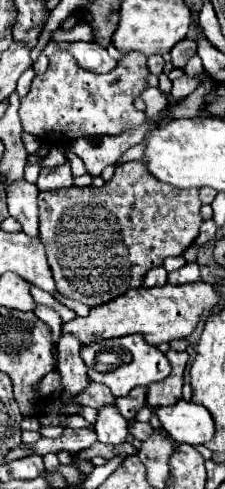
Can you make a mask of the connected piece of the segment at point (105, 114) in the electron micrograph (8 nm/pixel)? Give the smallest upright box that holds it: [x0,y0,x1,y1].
[20,51,146,145]

